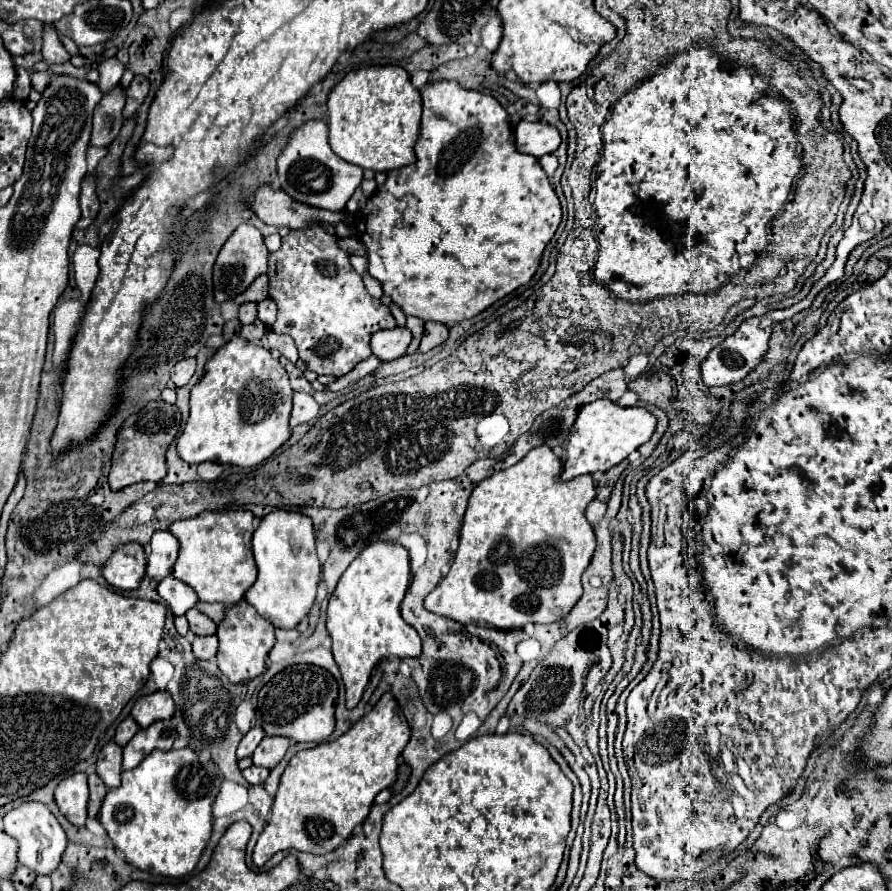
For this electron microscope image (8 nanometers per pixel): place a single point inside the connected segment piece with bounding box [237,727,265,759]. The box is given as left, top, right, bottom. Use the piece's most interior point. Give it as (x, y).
(253, 738)

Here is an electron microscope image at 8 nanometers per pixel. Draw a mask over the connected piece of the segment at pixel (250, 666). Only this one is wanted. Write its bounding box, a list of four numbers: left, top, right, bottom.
[217,601,275,683]

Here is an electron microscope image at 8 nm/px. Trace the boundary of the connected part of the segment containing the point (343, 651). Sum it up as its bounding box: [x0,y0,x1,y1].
[327,541,421,709]

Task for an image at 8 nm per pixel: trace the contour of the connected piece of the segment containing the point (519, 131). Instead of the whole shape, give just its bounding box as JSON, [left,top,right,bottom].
[515,121,561,157]

